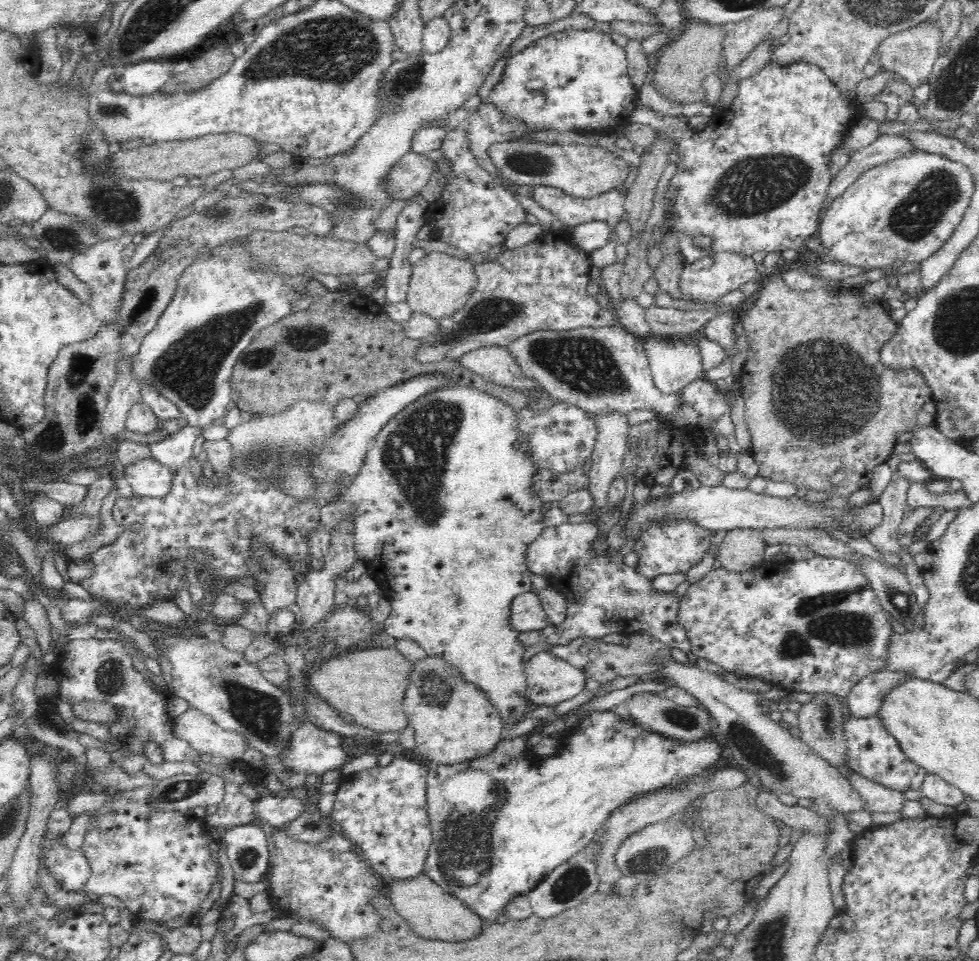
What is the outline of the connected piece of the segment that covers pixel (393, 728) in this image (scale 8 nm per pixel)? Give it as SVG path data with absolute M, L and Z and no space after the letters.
M381 647L343 653L322 668L318 668L309 679L311 689L332 704L339 712L350 714L358 725L375 733L398 732L411 726L404 712L404 696L410 686L413 662L406 658L400 647Z

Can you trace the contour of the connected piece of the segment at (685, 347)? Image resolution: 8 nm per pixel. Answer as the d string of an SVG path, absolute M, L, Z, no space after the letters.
M648 335L639 339L647 354L651 375L655 385L663 394L678 394L686 385L696 379L704 379L704 363L700 347L688 337Z

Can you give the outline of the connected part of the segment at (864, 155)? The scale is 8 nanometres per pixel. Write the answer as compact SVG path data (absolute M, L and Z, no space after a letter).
M880 134L869 145L851 152L850 160L844 166L844 170L838 176L831 178L826 204L840 196L866 170L902 156L912 156L914 152L920 151L920 147L906 135Z

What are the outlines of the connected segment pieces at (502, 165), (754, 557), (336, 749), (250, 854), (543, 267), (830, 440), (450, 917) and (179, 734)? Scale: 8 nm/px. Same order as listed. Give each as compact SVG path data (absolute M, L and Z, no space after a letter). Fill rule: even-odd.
M532 140L497 142L488 154L499 176L513 184L552 186L573 197L592 198L624 184L630 174L628 161L598 144L544 144Z
M762 529L729 530L719 546L718 559L721 562L721 566L731 571L743 571L766 562L764 560L764 552L766 552L769 544L764 538Z
M308 720L299 724L294 735L290 750L284 754L292 773L312 771L321 776L330 770L340 770L352 758L350 748L344 744L346 736L326 732Z
M254 822L225 828L221 842L226 845L226 855L235 880L260 882L268 868L268 838L261 825Z
M569 227L554 231L540 230L537 237L524 246L515 249L505 249L493 262L485 261L474 266L477 284L466 304L449 318L442 317L440 321L440 334L428 339L421 339L422 348L418 350L418 361L429 363L443 358L462 357L471 350L488 346L506 347L514 340L528 336L532 332L551 330L552 332L566 332L576 328L604 328L618 324L615 310L612 307L603 308L599 305L597 297L588 294L590 270L593 268L592 260L585 250L576 247L572 242L572 231Z
M769 274L759 284L760 294L754 298L754 305L745 311L741 318L742 326L748 338L749 349L745 364L741 369L741 395L744 398L744 418L746 426L751 434L751 455L759 466L758 476L770 478L771 480L786 480L794 482L798 487L816 491L832 492L842 497L850 495L860 489L867 488L874 476L876 466L884 464L892 456L896 448L896 434L899 432L912 432L916 424L916 413L929 400L933 401L932 389L926 383L924 373L916 367L898 367L892 370L884 365L880 354L886 342L890 342L898 332L898 322L894 321L888 309L881 302L867 303L862 299L861 289L843 288L826 289L816 287L815 289L800 291L787 288L785 280L781 275ZM836 473L842 473L844 479L838 485L833 483L832 478Z
M422 872L409 879L391 877L387 881L389 900L393 909L410 925L410 928L424 939L442 939L444 942L462 942L462 939L476 938L483 922L455 896L436 884Z
M189 708L178 717L171 720L172 734L178 741L182 741L189 746L193 752L202 754L212 754L212 756L222 756L231 763L237 764L242 760L246 751L246 741L235 732L226 732L216 723Z

